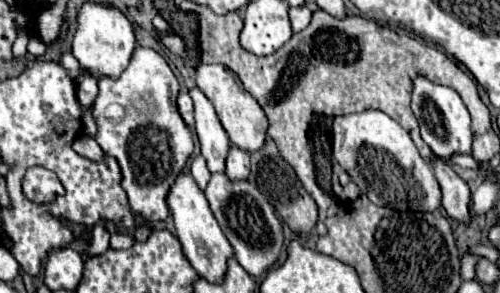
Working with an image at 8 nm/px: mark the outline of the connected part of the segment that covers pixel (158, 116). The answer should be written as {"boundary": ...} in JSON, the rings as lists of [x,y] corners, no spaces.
{"boundary":[[[137,46],[127,70],[119,76],[119,80],[103,78],[99,80],[99,94],[93,106],[93,118],[97,124],[95,140],[103,148],[107,156],[113,156],[121,168],[121,188],[127,194],[129,206],[139,212],[139,216],[147,220],[165,220],[169,216],[167,194],[175,184],[177,176],[183,172],[187,158],[193,154],[193,132],[179,116],[177,110],[177,94],[179,82],[171,72],[169,64],[161,54],[149,48]]]}

